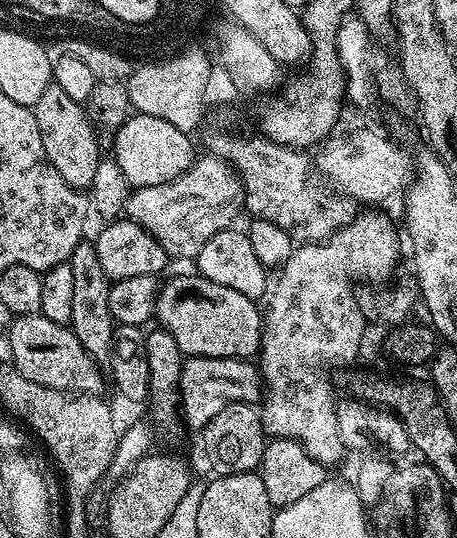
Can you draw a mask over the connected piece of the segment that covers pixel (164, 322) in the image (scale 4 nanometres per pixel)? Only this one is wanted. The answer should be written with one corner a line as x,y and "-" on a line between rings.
174,277
163,284
154,301
156,321
176,339
183,354
192,357
240,357
250,359
259,352
262,343
264,317
251,298
220,287
206,277

